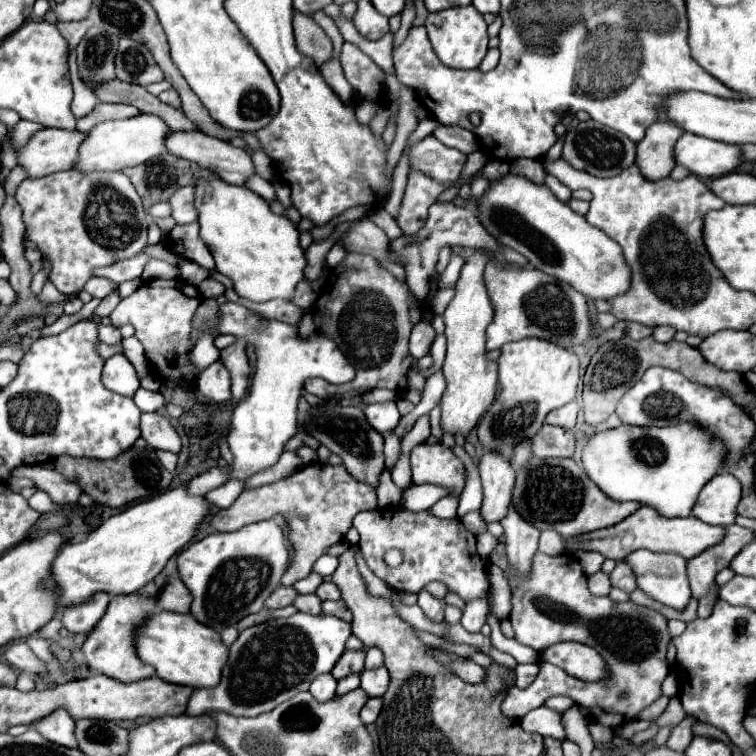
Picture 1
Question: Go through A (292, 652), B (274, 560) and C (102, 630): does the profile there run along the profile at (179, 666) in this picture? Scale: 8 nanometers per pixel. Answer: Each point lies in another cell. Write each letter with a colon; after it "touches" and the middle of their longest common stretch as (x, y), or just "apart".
A: touches (220, 674)
B: touches (204, 624)
C: touches (135, 649)

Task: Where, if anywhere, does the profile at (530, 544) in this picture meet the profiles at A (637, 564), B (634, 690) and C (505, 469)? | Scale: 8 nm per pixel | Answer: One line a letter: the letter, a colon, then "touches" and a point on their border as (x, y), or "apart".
A: apart
B: touches (530, 564)
C: touches (506, 512)

